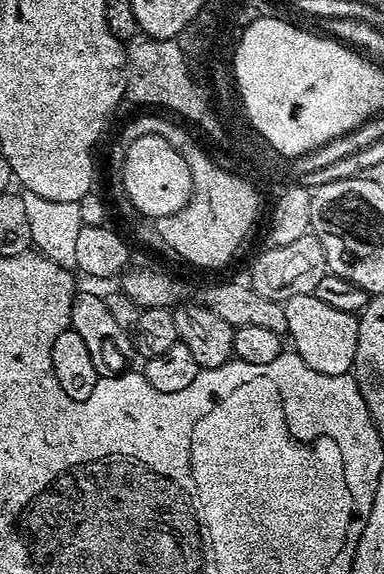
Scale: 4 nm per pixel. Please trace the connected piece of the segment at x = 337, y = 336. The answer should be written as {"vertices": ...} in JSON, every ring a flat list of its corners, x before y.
{"vertices":[[313,294,307,296,290,296,284,301,285,313,287,314,288,339,293,339,291,344,292,351,296,352,311,370,319,370,319,374,328,376,343,376,353,371,355,362,355,346,359,342,359,326,357,325,358,317,352,312,337,310,334,306,321,302]]}

